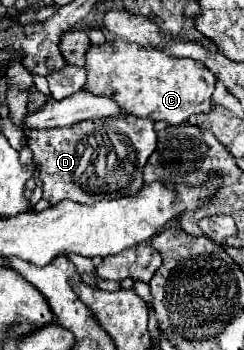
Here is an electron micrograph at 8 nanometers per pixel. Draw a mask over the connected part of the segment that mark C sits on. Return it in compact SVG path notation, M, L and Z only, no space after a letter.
M108 40L102 46L90 46L90 52L86 54L86 72L88 72L86 90L90 94L108 96L124 112L134 114L138 118L150 118L154 122L166 122L168 126L184 124L190 116L196 114L208 114L214 84L216 84L214 76L210 76L210 72L206 72L202 64L194 60L174 60L164 52L150 52L150 48L130 44L128 40Z

